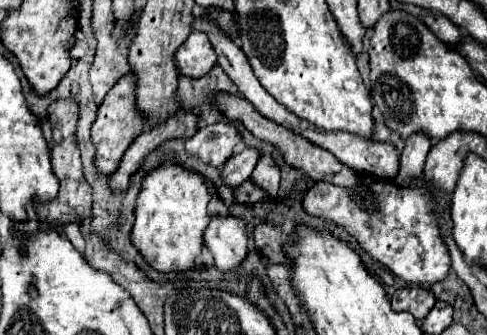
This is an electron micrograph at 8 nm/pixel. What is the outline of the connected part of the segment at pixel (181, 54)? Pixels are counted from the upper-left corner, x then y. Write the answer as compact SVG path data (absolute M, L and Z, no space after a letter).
M193 31L187 41L175 51L173 61L181 75L203 77L217 63L217 55L209 45L209 37L201 31Z

